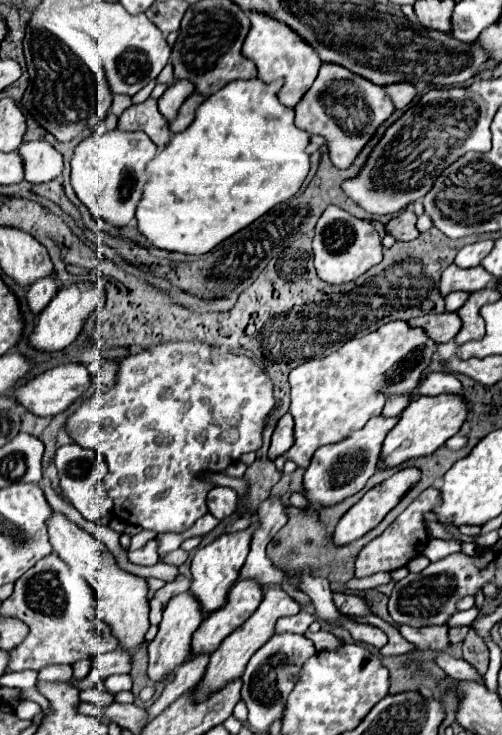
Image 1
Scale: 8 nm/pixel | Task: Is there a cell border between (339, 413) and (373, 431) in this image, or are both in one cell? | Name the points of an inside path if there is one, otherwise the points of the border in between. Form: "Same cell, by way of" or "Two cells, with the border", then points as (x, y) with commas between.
Two cells, with the border (306, 469), (318, 448), (344, 440), (354, 430), (363, 428), (372, 416), (379, 416), (382, 413)

